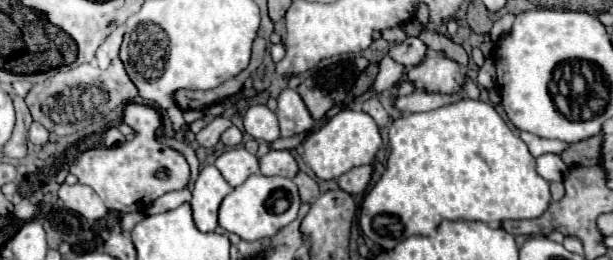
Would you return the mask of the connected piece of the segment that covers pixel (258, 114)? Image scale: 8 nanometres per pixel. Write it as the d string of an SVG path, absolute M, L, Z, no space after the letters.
M265 105L249 107L249 111L243 117L243 125L245 125L245 131L253 139L263 139L267 143L279 139L277 115L273 111L269 111Z

